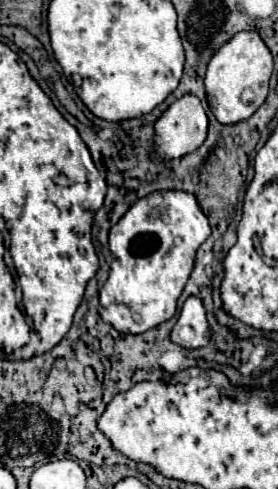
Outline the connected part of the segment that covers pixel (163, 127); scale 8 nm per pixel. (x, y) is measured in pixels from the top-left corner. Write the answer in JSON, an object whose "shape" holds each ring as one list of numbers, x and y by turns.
{"shape":[[194,95,172,103,156,121,156,147,160,159,178,159,196,151,208,129,208,117]]}

